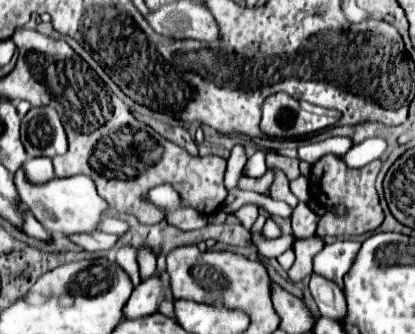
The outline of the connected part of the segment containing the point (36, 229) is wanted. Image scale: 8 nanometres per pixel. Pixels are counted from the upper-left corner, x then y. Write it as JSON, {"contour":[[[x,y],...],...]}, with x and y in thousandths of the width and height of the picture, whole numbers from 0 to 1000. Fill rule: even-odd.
{"contour":[[[46,599],[46,611],[51,617],[51,629],[55,629],[58,644],[58,689],[60,695],[87,716],[99,722],[120,725],[125,719],[123,701],[118,701],[104,677],[84,650],[75,641],[75,635],[55,614],[55,608]]]}

